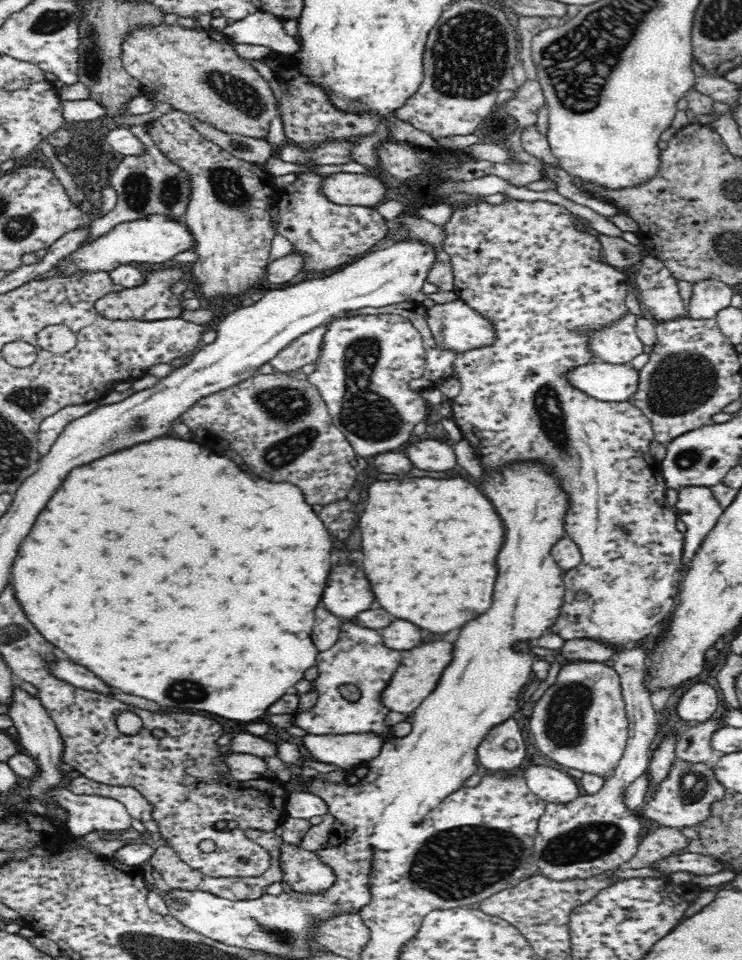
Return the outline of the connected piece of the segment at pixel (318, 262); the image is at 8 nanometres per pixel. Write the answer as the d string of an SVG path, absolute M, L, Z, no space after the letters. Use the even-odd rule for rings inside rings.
M313 172L294 173L296 181L277 195L279 233L291 243L293 253L303 258L301 272L324 274L344 264L351 265L359 257L374 250L385 241L390 222L372 207L342 206L324 198L318 190L324 176Z

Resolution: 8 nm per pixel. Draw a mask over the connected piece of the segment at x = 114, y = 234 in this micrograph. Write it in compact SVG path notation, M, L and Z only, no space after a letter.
M150 216L146 220L134 220L116 226L112 232L98 238L92 244L78 246L70 256L66 256L55 269L66 269L66 275L76 271L97 271L110 272L122 264L138 262L138 264L162 264L172 260L176 254L185 250L192 250L193 240L189 236L186 227L182 222L167 220L163 216Z

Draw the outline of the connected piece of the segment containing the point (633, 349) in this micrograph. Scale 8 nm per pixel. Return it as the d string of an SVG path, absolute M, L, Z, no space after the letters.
M629 311L629 316L614 324L612 328L606 328L602 332L590 332L590 335L594 333L590 349L594 353L595 360L626 364L632 362L632 358L636 358L638 354L642 354L646 350L646 345L636 334L637 318L638 315Z

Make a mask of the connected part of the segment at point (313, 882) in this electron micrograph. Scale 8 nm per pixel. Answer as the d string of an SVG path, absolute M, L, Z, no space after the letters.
M282 843L279 848L281 884L290 886L293 892L303 896L316 896L330 890L338 875L330 863L326 863L316 851L306 850L298 844Z

